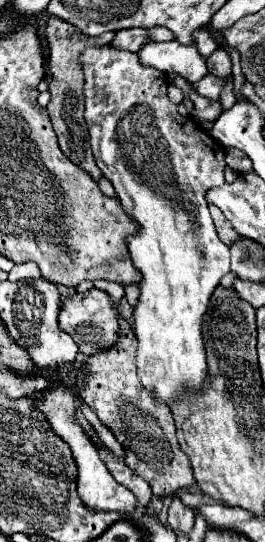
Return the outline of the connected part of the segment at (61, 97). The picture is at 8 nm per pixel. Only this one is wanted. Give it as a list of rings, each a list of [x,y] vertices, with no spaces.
[[[51,16],[47,22],[47,30],[45,30],[45,38],[47,38],[47,46],[49,46],[49,72],[51,72],[51,82],[49,82],[49,92],[51,92],[51,100],[47,104],[47,112],[51,116],[53,128],[57,132],[59,138],[59,146],[63,150],[63,154],[75,162],[77,166],[81,166],[83,170],[91,172],[91,176],[95,180],[101,178],[101,170],[95,164],[93,152],[91,152],[91,144],[89,144],[89,130],[83,118],[83,86],[85,86],[85,78],[83,78],[83,70],[81,70],[81,62],[79,62],[79,52],[83,52],[85,48],[91,46],[105,46],[113,40],[113,32],[101,34],[101,36],[85,36],[83,32],[79,32],[79,28],[73,28],[73,24]]]

